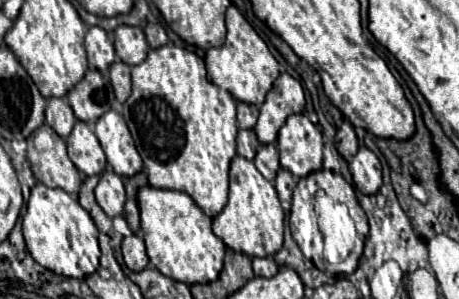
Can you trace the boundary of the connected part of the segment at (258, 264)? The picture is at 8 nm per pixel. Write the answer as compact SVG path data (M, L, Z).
M255 257L253 259L253 271L255 271L257 277L273 277L273 275L277 275L279 267L273 261L273 257L265 257L265 259L257 259Z

